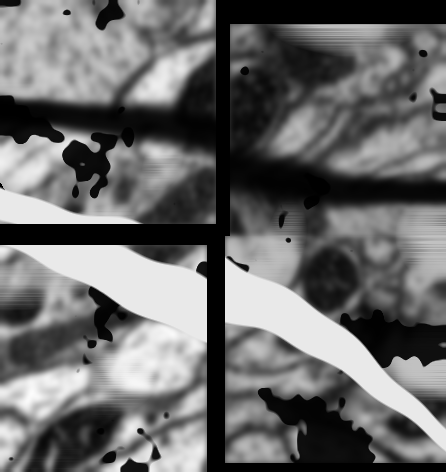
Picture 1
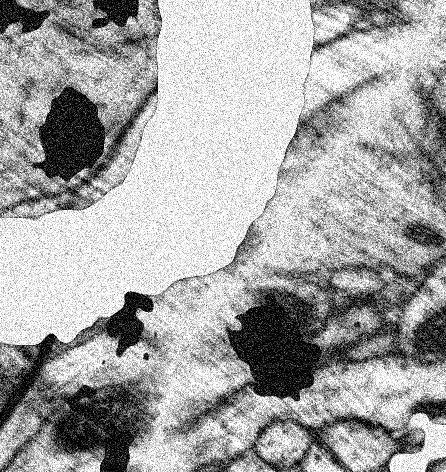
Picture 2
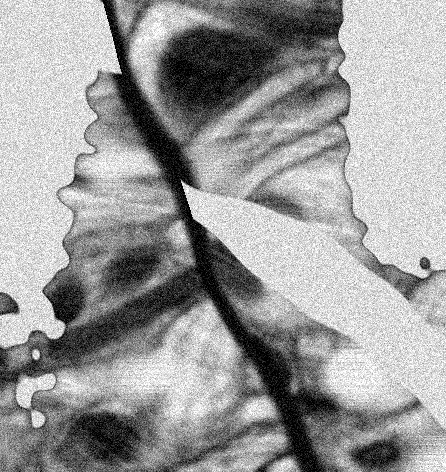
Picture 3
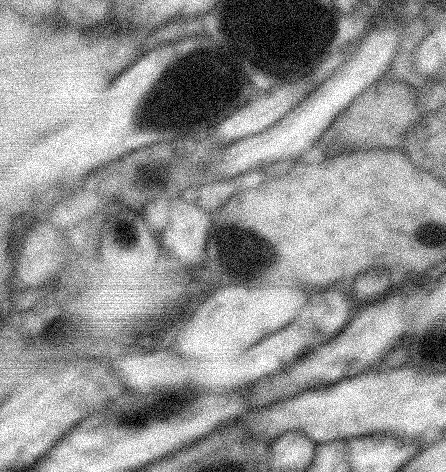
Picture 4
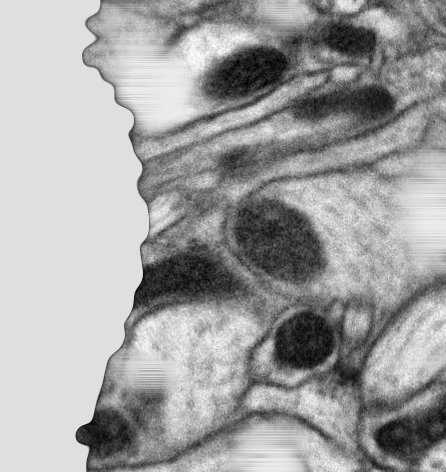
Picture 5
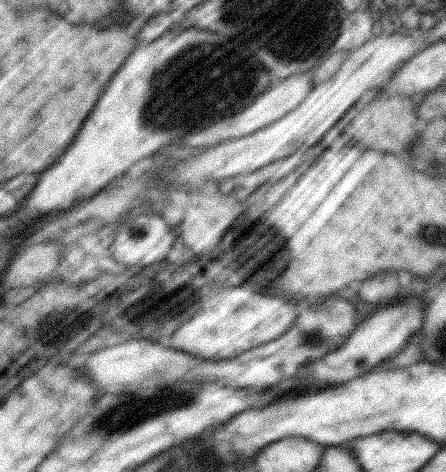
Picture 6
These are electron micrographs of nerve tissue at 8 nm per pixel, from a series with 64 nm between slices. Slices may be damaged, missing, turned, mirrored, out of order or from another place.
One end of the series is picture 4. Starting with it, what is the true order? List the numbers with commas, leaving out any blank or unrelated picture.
4, 6, 2, 1, 3, 5

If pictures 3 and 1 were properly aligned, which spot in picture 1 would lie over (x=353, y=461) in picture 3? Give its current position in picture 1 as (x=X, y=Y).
(x=387, y=433)

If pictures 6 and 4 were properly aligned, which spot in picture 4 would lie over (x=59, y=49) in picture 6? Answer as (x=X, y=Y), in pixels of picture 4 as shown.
(x=66, y=53)

